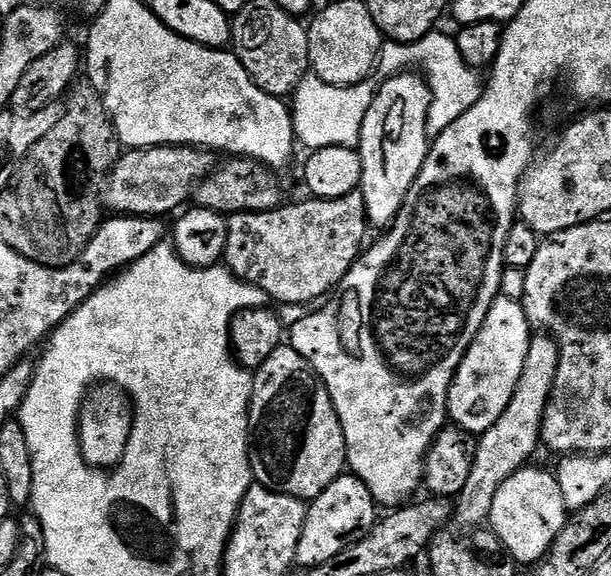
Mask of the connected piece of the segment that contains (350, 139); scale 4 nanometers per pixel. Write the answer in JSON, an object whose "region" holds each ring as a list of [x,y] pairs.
{"region":[[[442,30],[430,32],[415,43],[404,44],[383,41],[381,52],[371,74],[364,82],[352,87],[334,87],[314,73],[307,73],[292,94],[292,115],[295,137],[307,147],[327,148],[328,146],[357,147],[359,131],[362,129],[364,114],[374,100],[378,88],[384,81],[414,69],[419,71],[430,88],[427,135],[439,136],[454,121],[458,121],[482,97],[484,80],[475,69],[468,67],[460,55],[457,39]]]}

